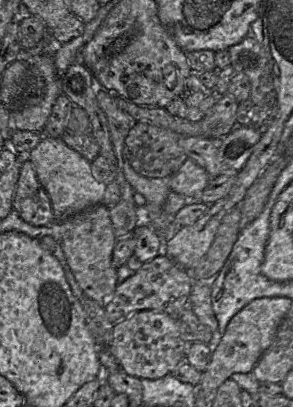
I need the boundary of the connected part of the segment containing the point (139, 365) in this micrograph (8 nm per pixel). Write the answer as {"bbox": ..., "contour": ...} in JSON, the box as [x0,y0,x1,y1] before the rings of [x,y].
{"bbox":[107,310,187,379],"contour":[[[142,310],[131,314],[117,323],[111,331],[107,347],[120,368],[139,379],[157,379],[174,371],[186,360],[187,345],[171,315],[165,312]]]}

